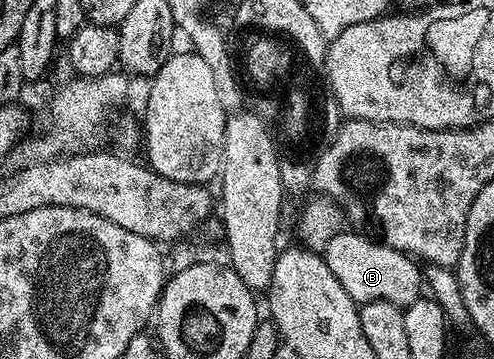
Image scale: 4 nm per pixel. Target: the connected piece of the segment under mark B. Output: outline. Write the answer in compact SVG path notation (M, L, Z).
M343 232L332 236L324 251L328 268L332 268L332 276L336 276L340 284L344 284L344 292L348 292L348 296L352 296L352 300L359 304L388 300L388 304L403 308L411 306L424 290L424 274L419 263L409 254L394 250L373 237L365 238L362 235L365 233L354 233L358 234Z

